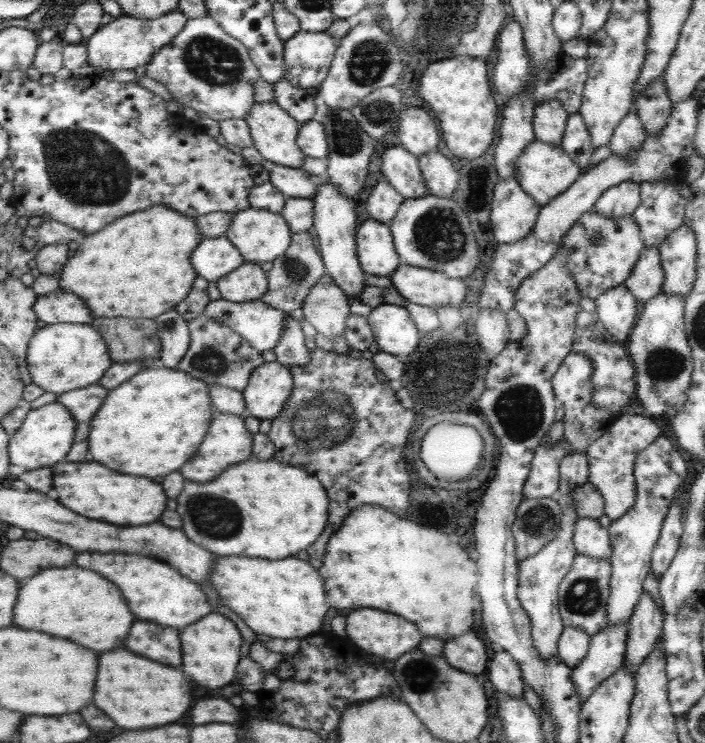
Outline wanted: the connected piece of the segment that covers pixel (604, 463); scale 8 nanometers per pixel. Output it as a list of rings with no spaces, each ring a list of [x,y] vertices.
[[[621,413],[619,420],[612,423],[608,432],[596,438],[586,450],[589,476],[588,481],[593,484],[604,497],[604,514],[612,521],[618,520],[628,512],[628,508],[636,502],[636,477],[634,476],[634,462],[637,454],[644,450],[658,435],[660,426],[652,418],[638,414]]]

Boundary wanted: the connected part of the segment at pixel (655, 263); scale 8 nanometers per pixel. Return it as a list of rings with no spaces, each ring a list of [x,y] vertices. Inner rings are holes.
[[[645,246],[624,286],[636,297],[636,301],[645,303],[662,291],[664,280],[658,247]]]

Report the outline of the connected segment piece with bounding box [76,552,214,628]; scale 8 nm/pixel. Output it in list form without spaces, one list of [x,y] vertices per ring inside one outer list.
[[[76,552],[76,564],[86,570],[100,572],[104,578],[112,580],[122,590],[132,614],[136,614],[138,618],[164,626],[184,628],[213,612],[213,606],[208,603],[208,597],[199,585],[182,576],[177,569],[170,568],[168,564],[162,564],[158,560],[136,554]]]

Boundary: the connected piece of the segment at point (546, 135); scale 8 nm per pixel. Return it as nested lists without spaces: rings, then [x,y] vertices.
[[[550,98],[536,104],[532,120],[536,141],[561,147],[568,115],[558,100]]]

